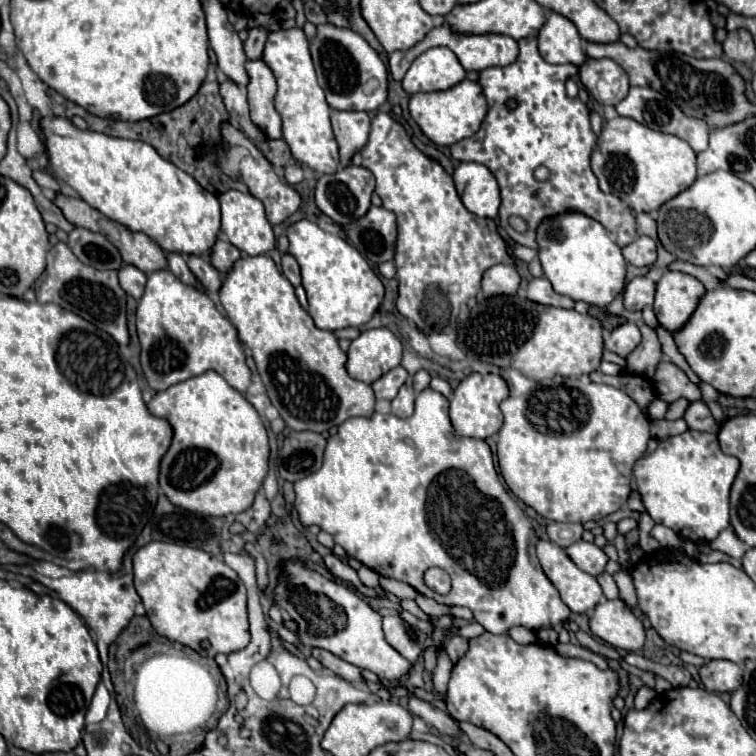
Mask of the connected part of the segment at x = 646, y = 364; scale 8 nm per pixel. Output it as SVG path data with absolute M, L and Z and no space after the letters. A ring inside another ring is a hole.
M641 323L639 325L643 341L637 345L637 349L627 357L627 369L645 377L653 377L659 361L663 359L663 351L661 351L661 343L657 339L655 329L651 329L649 325Z

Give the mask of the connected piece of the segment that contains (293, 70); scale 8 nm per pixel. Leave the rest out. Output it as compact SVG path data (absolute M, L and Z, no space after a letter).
M293 27L269 33L263 61L273 69L277 77L275 109L283 119L283 139L287 141L293 157L319 173L335 173L339 165L339 147L329 123L331 107L327 105L325 93L317 83L309 55L309 41L303 29Z

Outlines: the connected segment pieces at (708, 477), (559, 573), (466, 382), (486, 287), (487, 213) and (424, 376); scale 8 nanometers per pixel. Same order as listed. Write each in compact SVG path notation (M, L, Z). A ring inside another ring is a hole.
M685 431L659 441L659 447L635 463L633 475L643 505L655 523L675 533L687 531L693 543L711 543L729 527L729 491L739 471L739 459L725 455L717 435Z
M537 541L537 557L545 575L573 613L591 611L603 599L603 589L597 579L581 571L569 559L563 547L555 545L553 541Z
M471 373L459 383L459 387L453 391L449 399L451 401L451 421L453 421L455 431L463 437L479 437L479 439L487 439L495 435L503 425L499 403L507 397L509 397L509 387L501 375Z
M495 265L483 275L483 295L515 295L519 289L519 273L511 265Z
M459 163L453 173L457 193L463 205L477 217L497 219L501 191L495 175L479 163Z
M417 371L417 373L413 375L413 387L415 387L417 393L425 391L425 389L429 387L429 383L431 383L431 375L429 375L427 371Z

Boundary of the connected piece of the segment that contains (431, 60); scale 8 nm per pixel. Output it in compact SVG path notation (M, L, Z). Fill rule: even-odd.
M433 47L421 53L403 77L403 89L407 93L419 91L443 91L461 83L467 71L461 67L455 53L447 47Z

